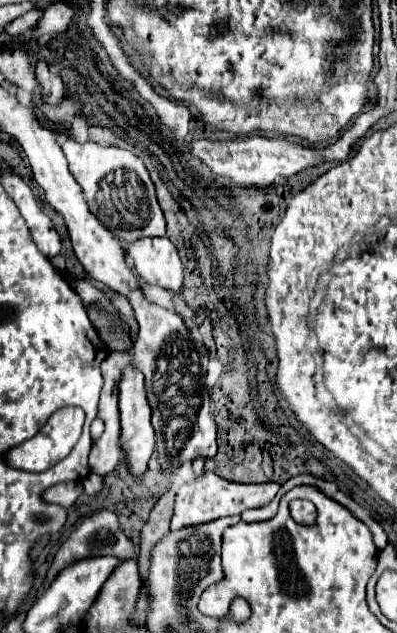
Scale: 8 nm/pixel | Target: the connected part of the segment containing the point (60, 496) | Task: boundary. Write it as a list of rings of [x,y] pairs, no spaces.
[[[69,481],[69,483],[57,483],[53,487],[49,487],[47,491],[43,491],[41,499],[45,503],[55,503],[55,505],[61,505],[61,507],[71,507],[77,497],[83,493],[83,485],[79,481]]]

